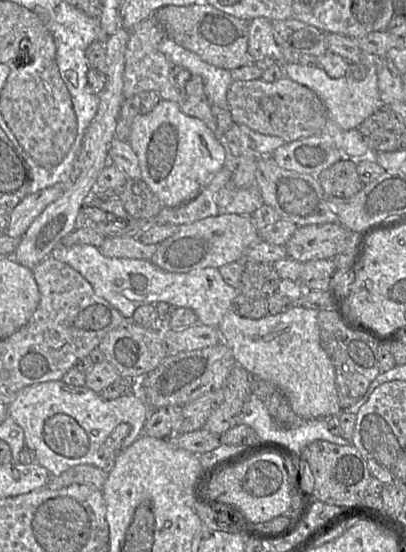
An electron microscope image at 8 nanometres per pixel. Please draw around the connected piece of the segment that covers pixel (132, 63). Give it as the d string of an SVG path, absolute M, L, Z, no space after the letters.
M149 16L142 20L133 28L125 51L125 68L123 74L124 99L145 91L155 91L159 93L162 100L175 102L183 113L200 119L211 131L217 130L217 123L213 117L211 105L206 99L205 93L201 97L188 96L184 90L178 89L173 84L173 65L159 50L159 44L165 36L162 27L154 16Z

